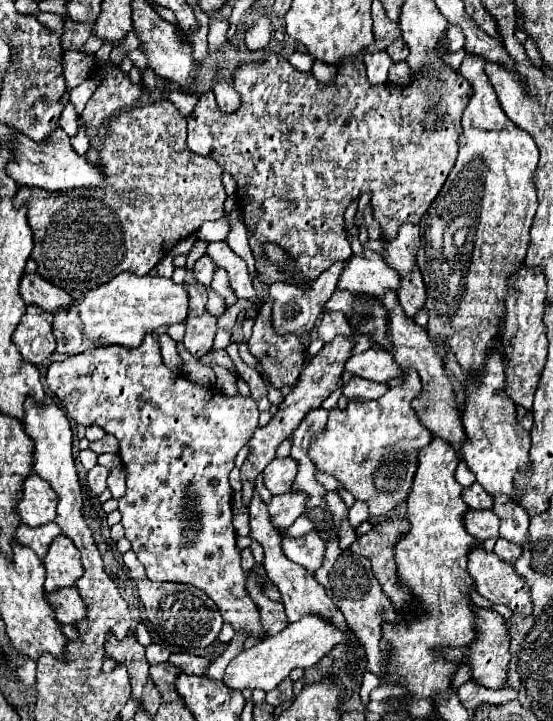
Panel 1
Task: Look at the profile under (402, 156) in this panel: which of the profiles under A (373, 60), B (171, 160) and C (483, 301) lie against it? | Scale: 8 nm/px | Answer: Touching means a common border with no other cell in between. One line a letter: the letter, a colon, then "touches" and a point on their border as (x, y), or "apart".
A: touches (367, 74)
B: touches (198, 153)
C: touches (457, 144)

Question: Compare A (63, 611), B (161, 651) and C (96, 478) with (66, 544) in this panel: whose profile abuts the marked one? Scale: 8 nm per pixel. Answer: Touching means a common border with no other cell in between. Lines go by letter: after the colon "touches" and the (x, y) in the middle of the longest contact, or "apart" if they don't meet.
A: touches (60, 588)
B: apart
C: apart

